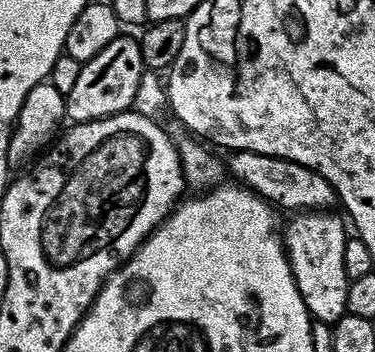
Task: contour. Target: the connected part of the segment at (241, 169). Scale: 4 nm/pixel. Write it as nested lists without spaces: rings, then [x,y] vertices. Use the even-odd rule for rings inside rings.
[[[235,150],[228,158],[228,174],[235,183],[247,190],[253,190],[266,202],[275,207],[290,210],[289,212],[326,212],[330,205],[338,202],[338,194],[334,186],[320,176],[312,168],[304,168],[304,164],[296,164],[292,160],[284,160],[280,156],[264,156],[260,152]]]

